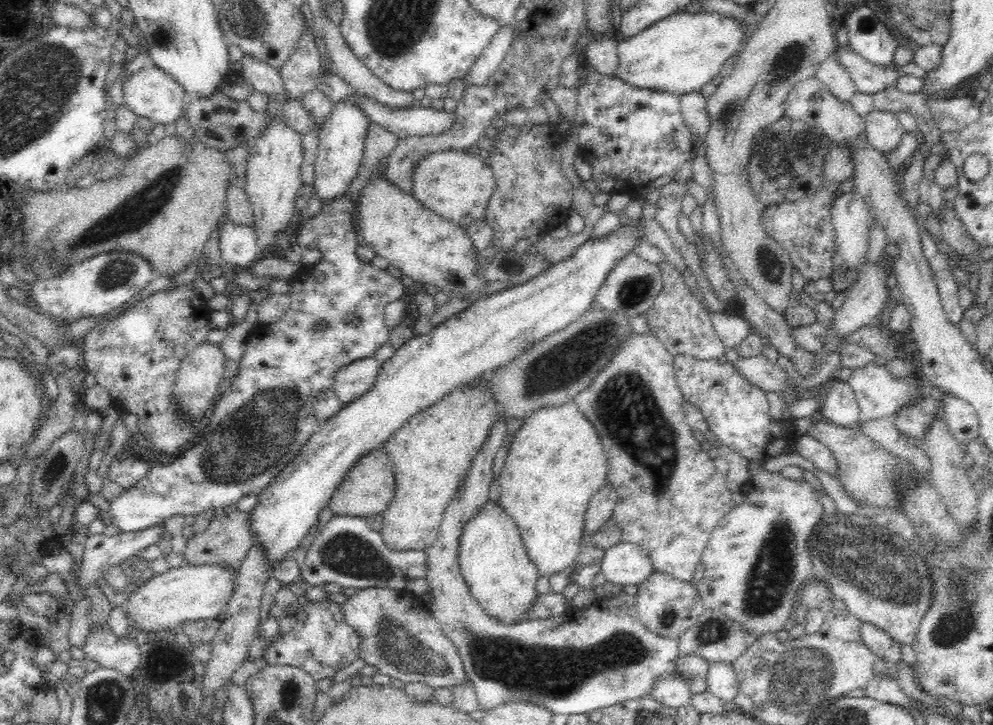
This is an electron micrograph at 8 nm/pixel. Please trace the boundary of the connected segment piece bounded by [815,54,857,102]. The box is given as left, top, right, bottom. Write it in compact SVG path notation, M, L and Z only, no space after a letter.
M836 55L823 60L816 71L817 80L841 102L850 102L857 93L850 73L846 71Z

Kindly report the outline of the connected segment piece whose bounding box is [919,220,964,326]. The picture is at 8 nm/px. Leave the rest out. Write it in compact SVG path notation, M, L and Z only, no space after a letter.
M921 220L919 222L922 252L924 257L928 259L930 267L932 267L932 273L934 273L934 279L936 279L936 287L938 287L938 293L940 293L944 312L947 314L950 324L958 326L958 322L962 320L964 312L958 303L958 289L960 286L958 286L958 283L952 276L947 257L938 251L938 242L932 238L925 224Z

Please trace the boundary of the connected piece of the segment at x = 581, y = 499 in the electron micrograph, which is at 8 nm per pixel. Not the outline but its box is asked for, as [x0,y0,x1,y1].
[499,400,609,577]

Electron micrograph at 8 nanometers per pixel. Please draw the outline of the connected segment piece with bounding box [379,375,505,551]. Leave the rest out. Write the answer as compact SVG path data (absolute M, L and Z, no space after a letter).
M480 375L471 383L451 390L432 406L427 406L424 410L417 412L383 445L382 450L392 460L397 484L395 498L382 514L383 526L379 531L388 548L398 551L423 551L432 546L436 540L444 512L452 498L458 494L464 478L467 478L474 458L491 434L492 428L501 422L502 416L505 416L504 411L498 407L498 401L494 399L486 378L487 375Z

